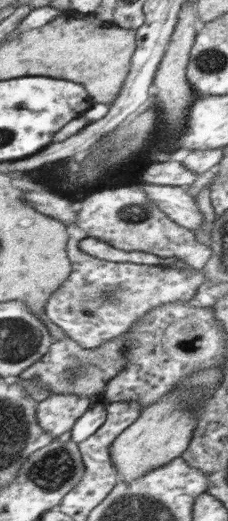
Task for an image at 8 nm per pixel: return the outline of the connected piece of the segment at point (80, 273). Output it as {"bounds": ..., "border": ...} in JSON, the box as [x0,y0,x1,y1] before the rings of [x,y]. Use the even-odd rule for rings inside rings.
{"bounds":[45,233,205,349],"border":[[[77,233],[77,237],[69,241],[67,255],[73,271],[67,281],[49,297],[45,315],[51,323],[65,331],[65,337],[71,337],[83,349],[99,349],[107,341],[121,337],[135,321],[163,303],[191,301],[199,285],[205,281],[205,275],[199,271],[187,273],[171,267],[101,261],[79,249],[81,237],[83,233]]]}

